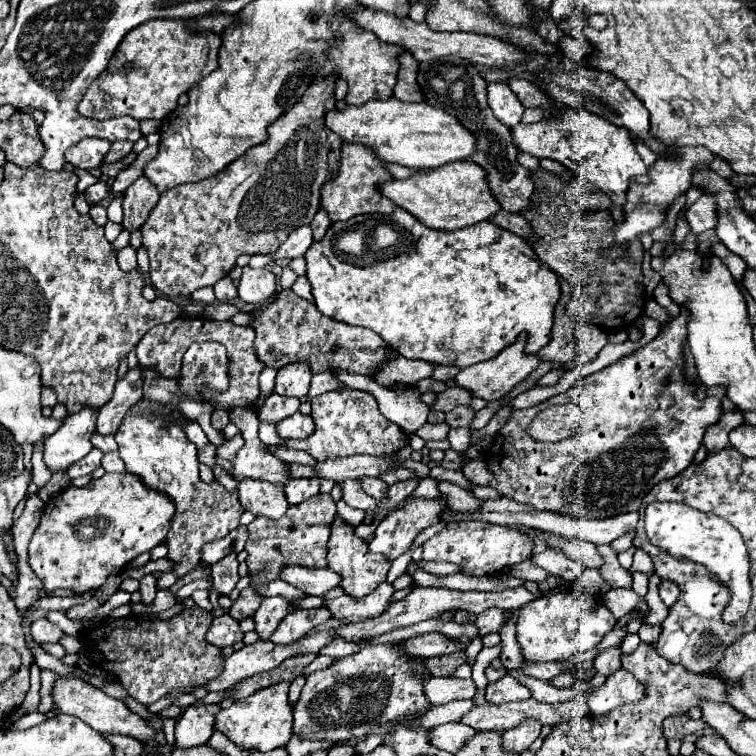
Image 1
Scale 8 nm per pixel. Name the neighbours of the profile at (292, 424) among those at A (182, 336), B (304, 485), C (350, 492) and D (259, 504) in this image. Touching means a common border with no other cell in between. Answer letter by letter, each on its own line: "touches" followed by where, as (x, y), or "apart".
A: apart
B: apart
C: apart
D: apart

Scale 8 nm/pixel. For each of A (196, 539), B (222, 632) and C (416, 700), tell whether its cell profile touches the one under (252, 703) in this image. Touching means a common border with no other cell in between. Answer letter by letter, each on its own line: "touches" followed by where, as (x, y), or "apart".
A: apart
B: apart
C: touches (291, 721)

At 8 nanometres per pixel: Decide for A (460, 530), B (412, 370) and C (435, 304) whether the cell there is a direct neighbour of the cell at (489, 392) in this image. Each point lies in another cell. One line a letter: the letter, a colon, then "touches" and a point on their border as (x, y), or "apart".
A: apart
B: apart
C: touches (502, 351)

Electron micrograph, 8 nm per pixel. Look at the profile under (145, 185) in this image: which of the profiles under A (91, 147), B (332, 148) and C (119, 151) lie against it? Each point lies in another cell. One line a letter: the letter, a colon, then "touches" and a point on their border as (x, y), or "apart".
A: apart
B: touches (151, 210)
C: apart

